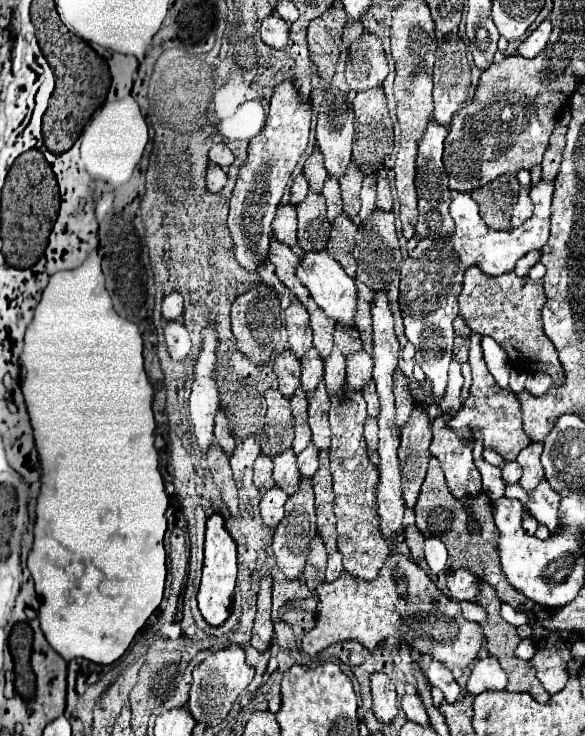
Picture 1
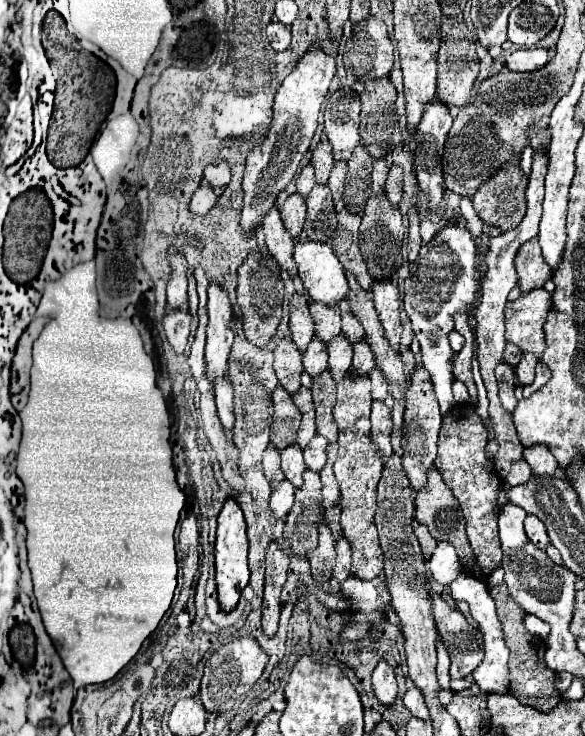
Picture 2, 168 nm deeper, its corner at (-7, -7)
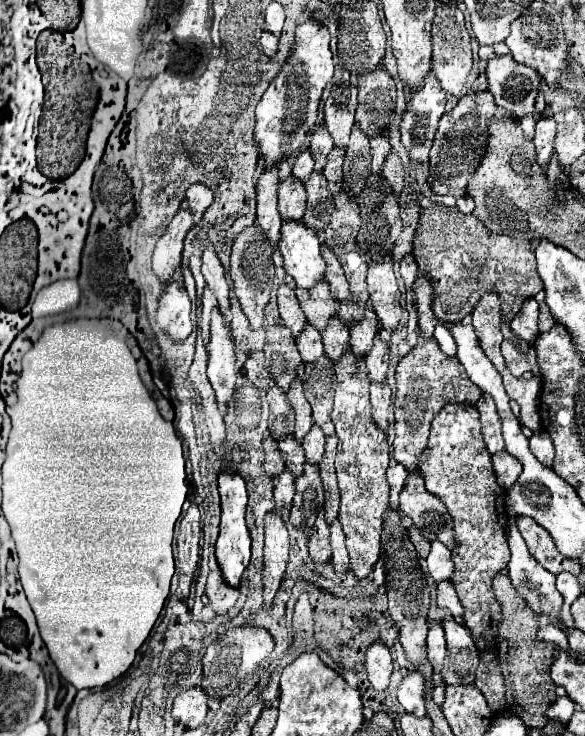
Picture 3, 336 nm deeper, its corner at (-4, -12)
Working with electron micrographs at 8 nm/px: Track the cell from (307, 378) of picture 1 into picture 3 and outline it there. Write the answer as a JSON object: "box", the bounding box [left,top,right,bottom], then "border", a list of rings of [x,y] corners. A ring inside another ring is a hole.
{"box":[297,324,325,364],"border":[[[307,324],[307,328],[303,330],[303,336],[299,336],[297,346],[299,346],[299,352],[301,352],[305,364],[311,364],[311,362],[315,362],[319,356],[325,354],[325,352],[323,352],[323,344],[321,344],[321,334],[319,334],[315,328],[311,328],[309,324]]]}

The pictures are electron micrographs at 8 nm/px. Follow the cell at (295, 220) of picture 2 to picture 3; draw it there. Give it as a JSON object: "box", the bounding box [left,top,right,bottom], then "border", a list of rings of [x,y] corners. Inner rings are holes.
{"box":[279,178,305,220],"border":[[[287,178],[279,186],[279,214],[283,220],[301,220],[305,212],[305,186],[295,180]]]}

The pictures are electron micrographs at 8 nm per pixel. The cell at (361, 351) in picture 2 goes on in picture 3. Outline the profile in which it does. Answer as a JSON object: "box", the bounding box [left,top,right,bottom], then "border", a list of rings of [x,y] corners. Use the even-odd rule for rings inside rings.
{"box":[349,310,379,358],"border":[[[365,310],[363,320],[359,324],[355,324],[355,328],[351,328],[351,340],[349,340],[351,352],[355,352],[357,358],[365,358],[371,352],[377,330],[379,330],[377,316],[373,314],[373,310]]]}

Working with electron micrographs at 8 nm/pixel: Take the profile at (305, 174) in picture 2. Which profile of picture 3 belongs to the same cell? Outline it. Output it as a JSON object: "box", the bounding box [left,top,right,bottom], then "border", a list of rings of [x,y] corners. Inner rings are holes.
{"box":[293,150,313,182],"border":[[[307,150],[307,152],[303,152],[303,154],[299,154],[299,156],[295,158],[293,176],[295,176],[297,180],[305,182],[305,180],[311,176],[311,172],[313,172],[313,156],[311,156],[311,152]]]}

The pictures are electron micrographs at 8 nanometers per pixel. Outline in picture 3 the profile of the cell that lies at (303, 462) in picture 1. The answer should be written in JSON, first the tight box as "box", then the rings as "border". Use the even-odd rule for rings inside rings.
{"box":[303,426,325,464],"border":[[[313,426],[303,440],[303,450],[305,450],[307,462],[319,464],[321,456],[323,456],[323,448],[325,448],[325,434],[319,426]]]}

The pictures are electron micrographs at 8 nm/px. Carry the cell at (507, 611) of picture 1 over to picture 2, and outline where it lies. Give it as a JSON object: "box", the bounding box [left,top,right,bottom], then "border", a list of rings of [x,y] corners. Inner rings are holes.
{"box":[524,615,550,639],"border":[[[526,615],[526,617],[524,617],[524,625],[526,625],[526,629],[528,629],[532,635],[538,635],[538,637],[542,637],[542,639],[546,639],[548,633],[550,633],[550,625],[544,623],[542,619],[534,617],[534,615]]]}

